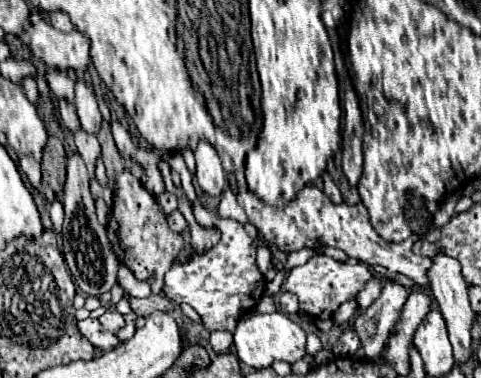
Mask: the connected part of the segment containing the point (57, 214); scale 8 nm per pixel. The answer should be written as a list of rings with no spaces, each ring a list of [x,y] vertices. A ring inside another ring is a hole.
[[[54,201],[50,207],[50,219],[54,229],[62,229],[62,219],[64,219],[64,209],[60,201]]]

